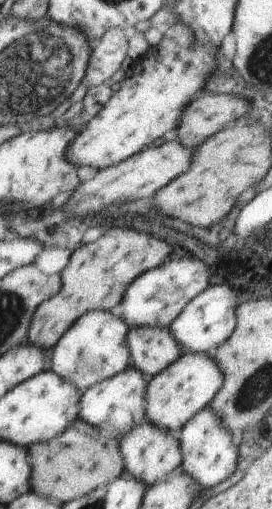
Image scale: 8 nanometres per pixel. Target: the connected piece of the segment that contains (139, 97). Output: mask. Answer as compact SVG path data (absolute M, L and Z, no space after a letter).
M178 23L172 25L169 30L166 30L160 44L150 47L142 57L132 62L132 66L125 72L125 80L120 83L120 90L113 92L106 106L90 119L82 131L68 144L66 160L76 164L78 168L90 166L100 170L123 162L130 156L148 149L158 138L171 135L180 126L180 116L184 108L193 102L192 96L204 91L207 81L218 64L215 55L213 50L194 42L192 30L188 26Z

